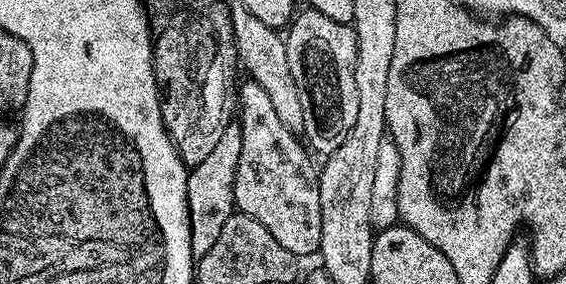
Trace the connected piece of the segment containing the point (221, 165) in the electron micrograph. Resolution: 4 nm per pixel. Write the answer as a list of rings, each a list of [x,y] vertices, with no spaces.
[[[228,122],[225,133],[215,144],[214,150],[207,155],[200,165],[191,167],[188,173],[188,217],[192,227],[192,255],[204,256],[214,242],[218,242],[218,234],[222,234],[222,226],[236,207],[234,198],[234,180],[238,174],[238,158],[242,158],[242,134],[240,124]]]

